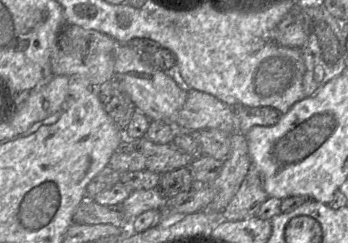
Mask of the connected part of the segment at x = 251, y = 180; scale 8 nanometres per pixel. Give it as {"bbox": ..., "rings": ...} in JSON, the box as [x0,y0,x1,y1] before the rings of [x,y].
{"bbox":[221,164,268,221],"rings":[[[251,164],[239,190],[221,212],[221,219],[241,221],[255,217],[260,206],[268,198],[263,187],[262,174]]]}

